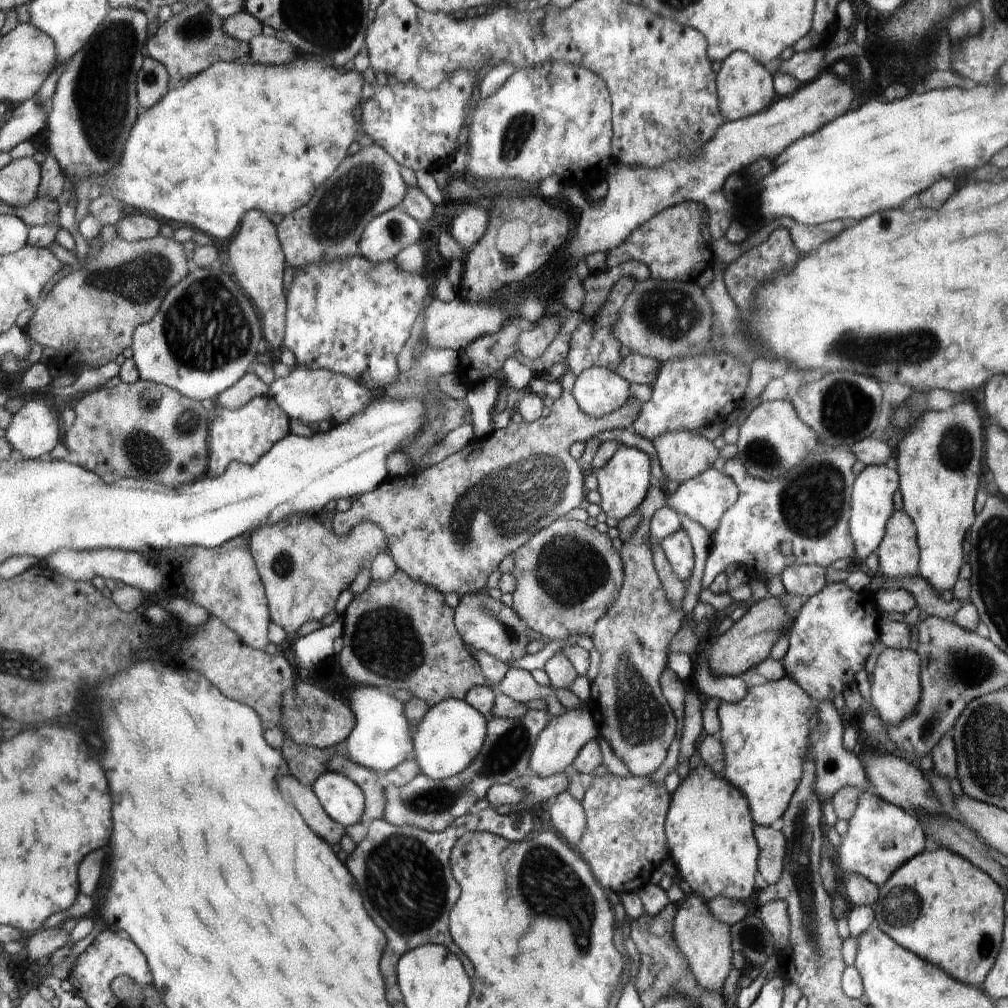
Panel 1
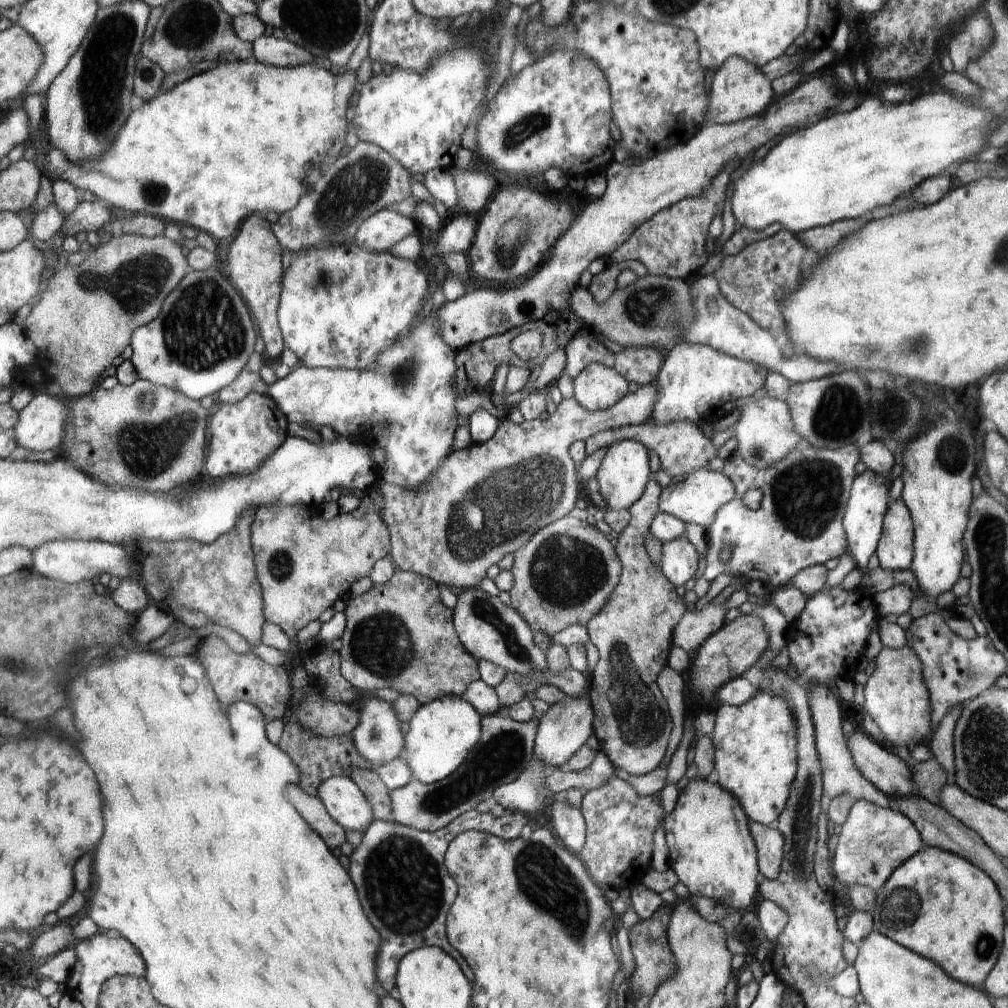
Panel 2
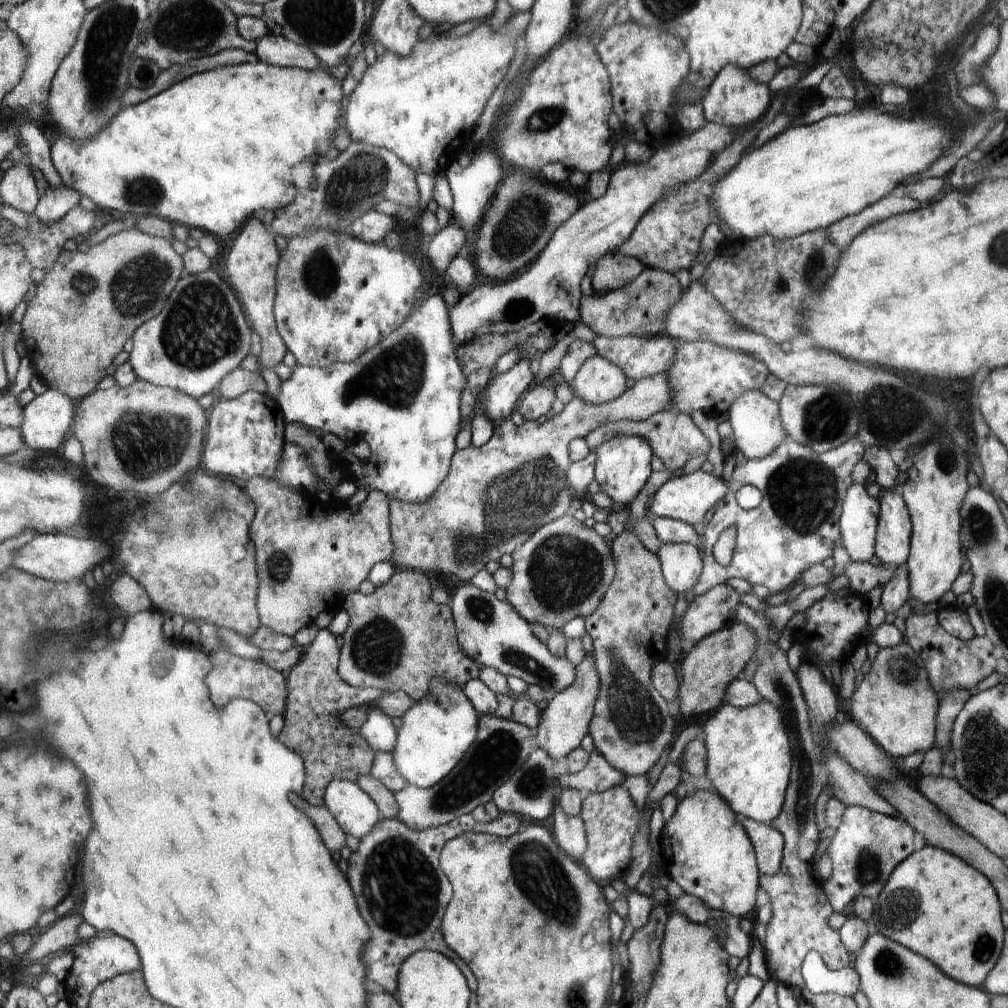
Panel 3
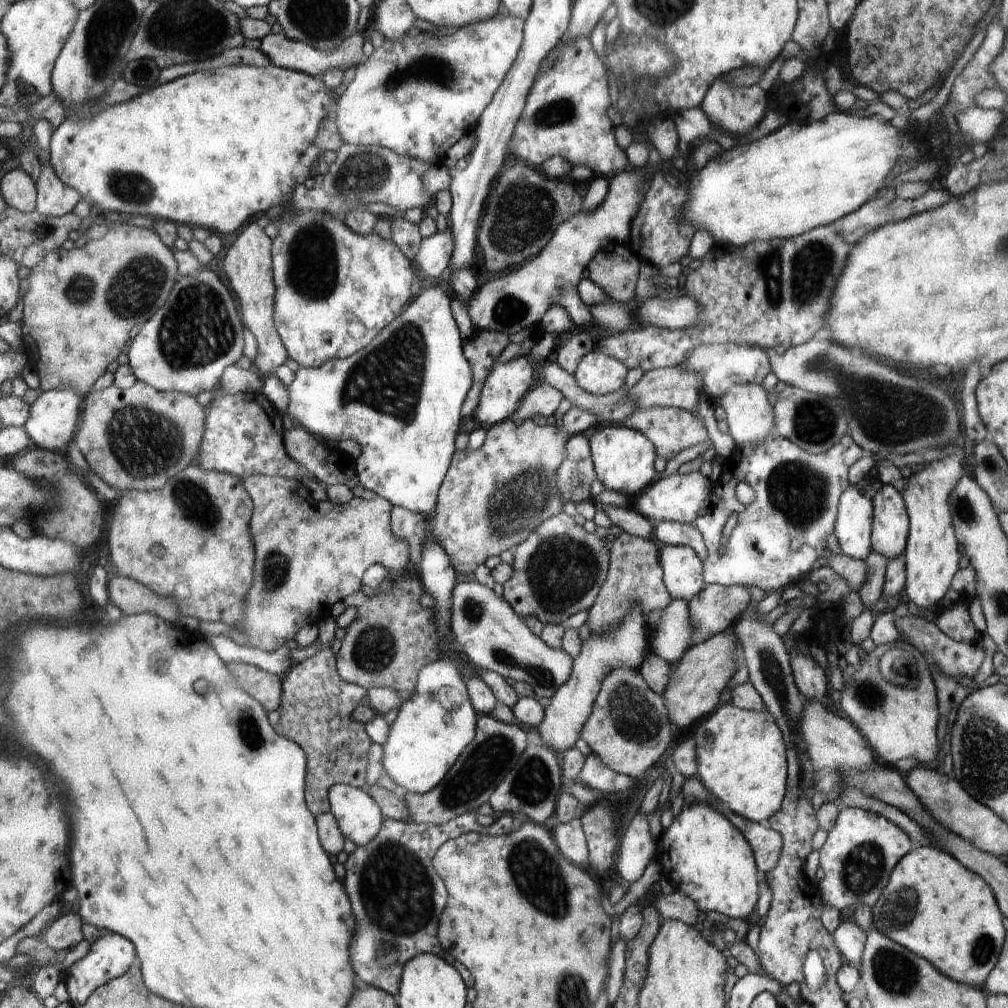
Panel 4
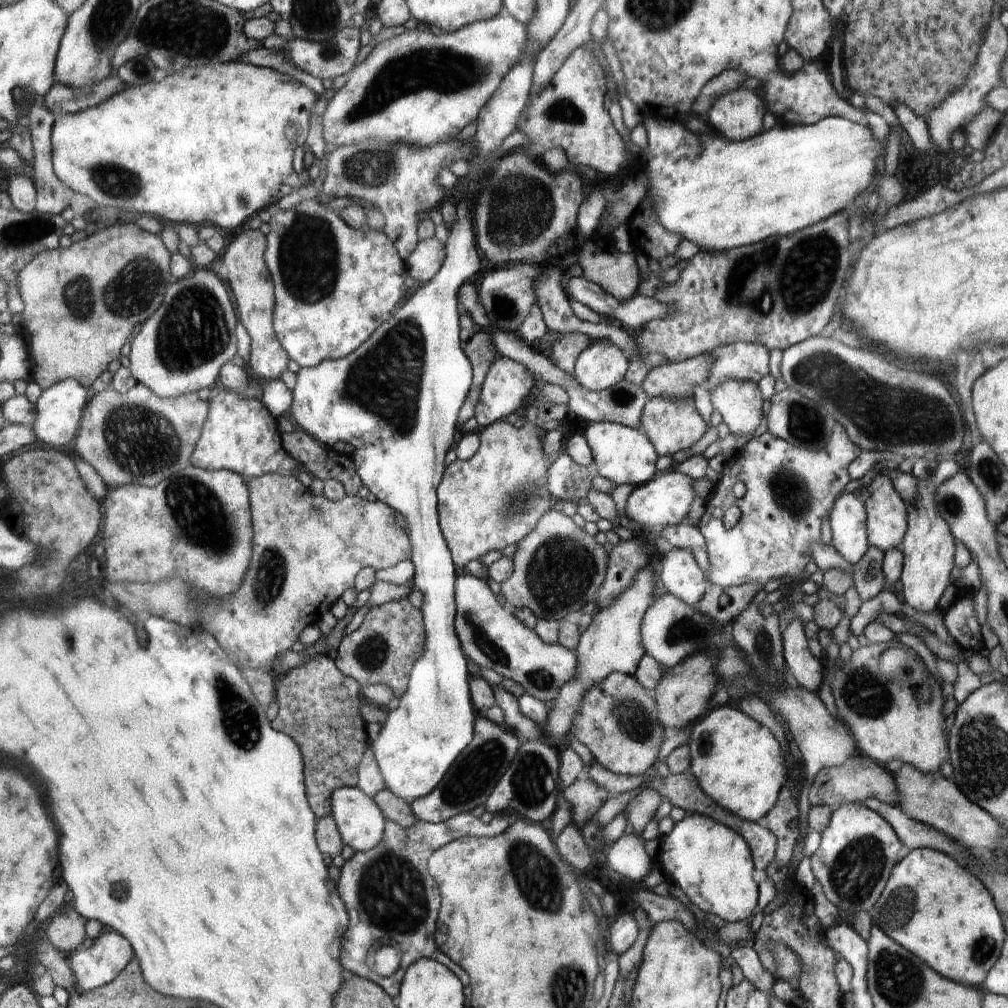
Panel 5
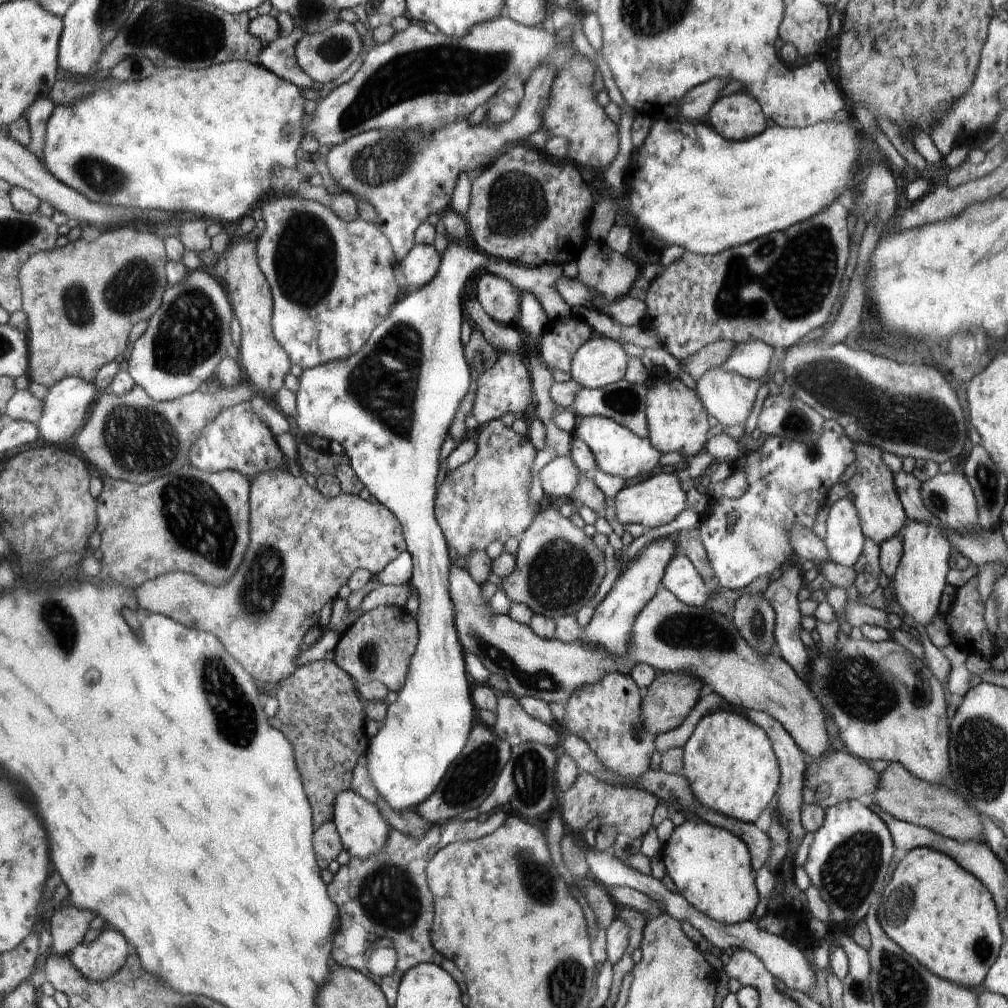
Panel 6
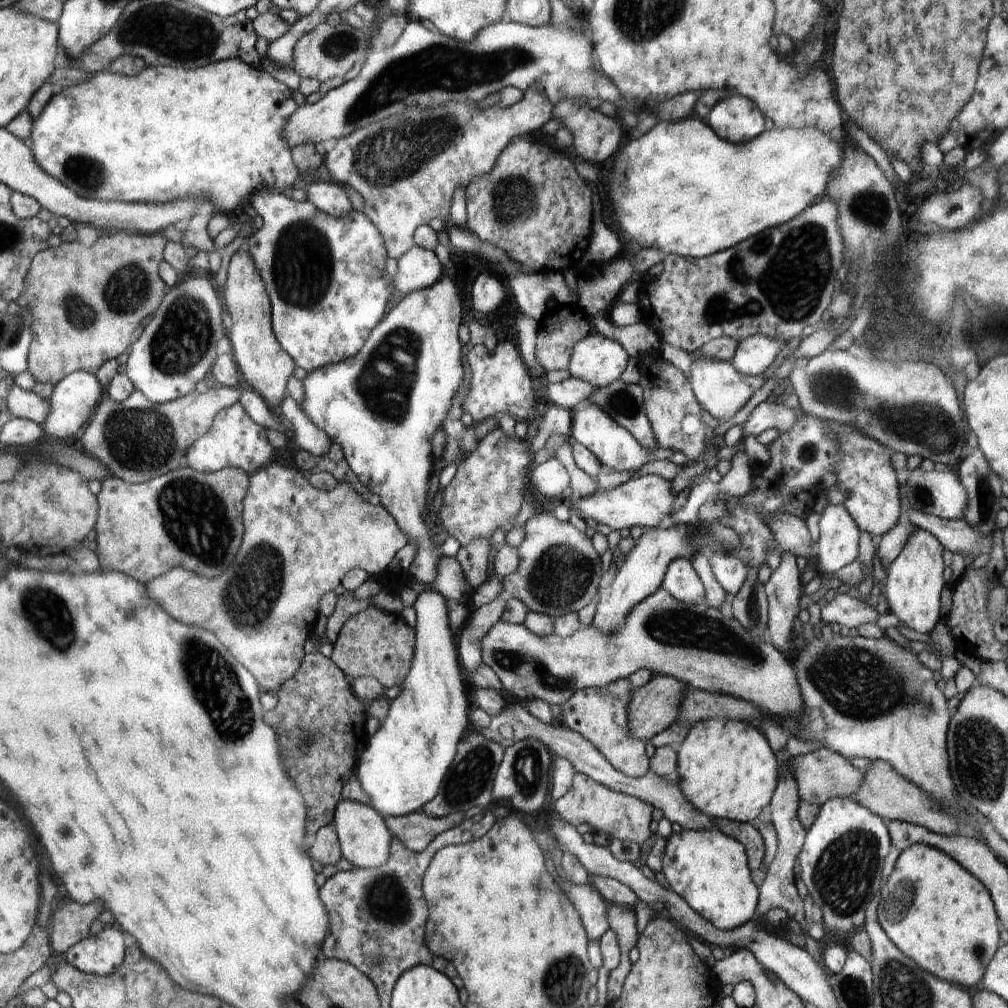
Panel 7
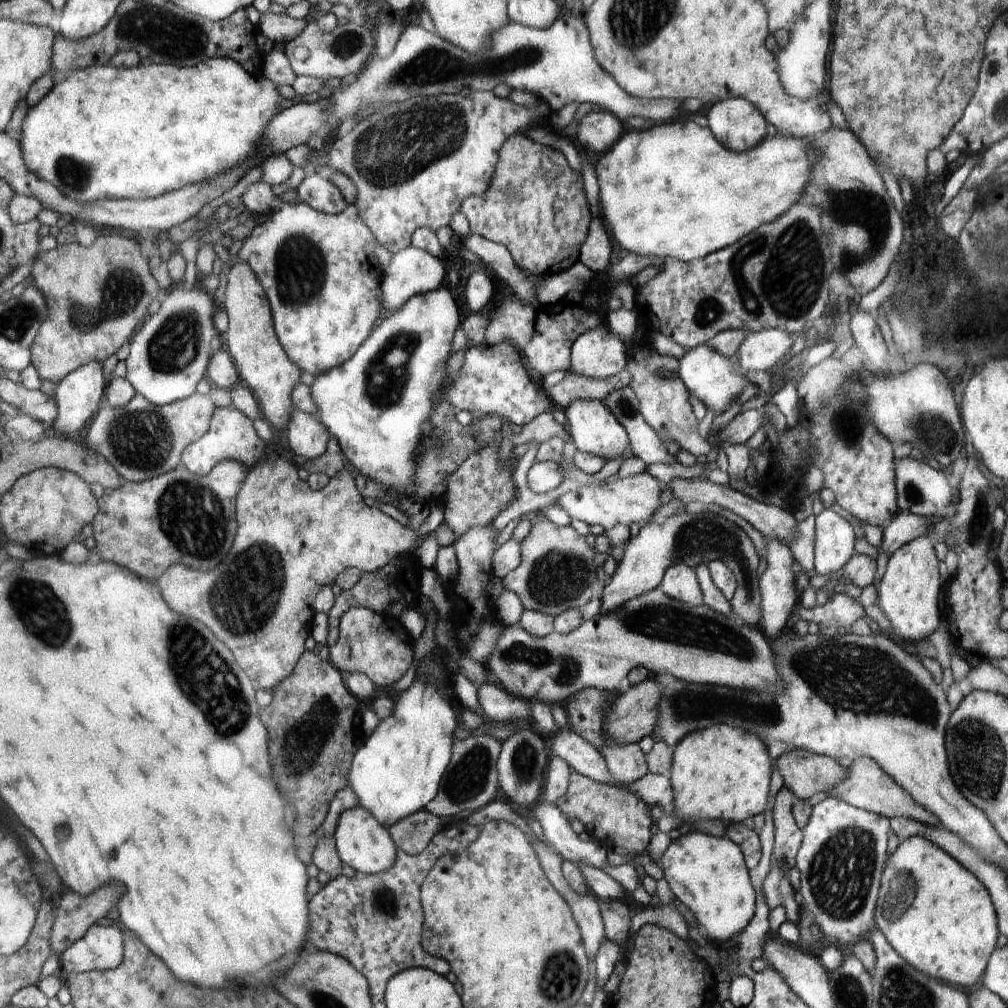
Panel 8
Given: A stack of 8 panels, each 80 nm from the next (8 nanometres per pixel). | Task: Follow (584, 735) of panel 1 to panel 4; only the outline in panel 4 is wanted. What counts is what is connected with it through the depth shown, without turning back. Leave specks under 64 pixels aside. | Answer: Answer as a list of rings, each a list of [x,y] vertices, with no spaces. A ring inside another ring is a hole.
[[[637,607],[623,619],[621,627],[612,635],[591,634],[584,644],[581,643],[580,654],[573,659],[573,672],[568,682],[550,698],[550,704],[546,708],[546,720],[542,721],[538,728],[544,745],[558,756],[574,748],[582,738],[585,724],[594,711],[595,701],[604,685],[606,673],[622,665],[638,669],[649,653],[651,649],[648,645],[648,627]]]

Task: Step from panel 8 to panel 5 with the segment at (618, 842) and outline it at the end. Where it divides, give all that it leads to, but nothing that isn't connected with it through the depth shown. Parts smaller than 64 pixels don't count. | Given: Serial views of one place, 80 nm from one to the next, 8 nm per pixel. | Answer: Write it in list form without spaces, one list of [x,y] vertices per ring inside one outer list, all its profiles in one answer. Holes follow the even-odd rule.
[[[584,773],[570,786],[563,788],[561,796],[571,804],[573,820],[578,827],[592,819],[604,802],[611,797],[608,789],[598,786],[596,781]],[[646,787],[622,812],[628,812],[628,830],[642,834],[644,826],[650,822],[650,818],[656,814],[660,802],[664,798],[660,798],[658,791],[652,787]]]

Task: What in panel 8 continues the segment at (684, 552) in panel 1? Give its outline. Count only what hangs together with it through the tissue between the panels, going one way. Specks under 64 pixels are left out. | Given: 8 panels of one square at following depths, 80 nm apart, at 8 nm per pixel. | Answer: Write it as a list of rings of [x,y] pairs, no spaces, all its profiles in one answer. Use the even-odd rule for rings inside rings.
[[[674,563],[665,572],[659,589],[683,603],[700,606],[704,604],[704,592],[700,581],[696,580],[696,575],[696,569],[690,568],[687,564]]]

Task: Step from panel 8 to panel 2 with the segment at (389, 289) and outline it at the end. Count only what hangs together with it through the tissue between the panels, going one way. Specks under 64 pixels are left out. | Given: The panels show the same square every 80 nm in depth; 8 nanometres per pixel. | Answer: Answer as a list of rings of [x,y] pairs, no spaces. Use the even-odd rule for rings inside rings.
[[[464,215],[444,223],[436,248],[442,254],[438,256],[443,258],[444,253],[454,251],[466,253],[476,238],[476,221],[476,217]]]

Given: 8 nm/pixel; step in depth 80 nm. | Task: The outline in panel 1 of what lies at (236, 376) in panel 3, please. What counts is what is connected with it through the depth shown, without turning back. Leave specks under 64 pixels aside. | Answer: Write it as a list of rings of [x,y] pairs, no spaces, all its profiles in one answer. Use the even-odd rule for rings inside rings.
[[[246,373],[236,384],[218,395],[217,406],[228,410],[238,410],[254,397],[264,396],[269,392],[269,385],[264,384],[254,373]]]

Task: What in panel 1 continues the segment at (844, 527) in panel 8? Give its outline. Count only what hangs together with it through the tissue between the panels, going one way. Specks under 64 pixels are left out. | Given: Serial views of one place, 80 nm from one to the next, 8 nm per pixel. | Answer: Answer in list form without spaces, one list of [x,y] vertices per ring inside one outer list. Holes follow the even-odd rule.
[[[895,465],[866,466],[857,476],[852,492],[852,514],[849,518],[850,532],[856,545],[854,559],[866,559],[871,552],[876,552],[885,538],[888,522],[893,516],[892,498],[898,490],[898,471]]]

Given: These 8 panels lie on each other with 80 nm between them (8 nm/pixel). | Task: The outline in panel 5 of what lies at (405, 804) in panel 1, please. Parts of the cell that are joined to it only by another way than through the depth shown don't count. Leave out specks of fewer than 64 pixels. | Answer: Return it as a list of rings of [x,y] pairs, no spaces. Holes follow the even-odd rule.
[[[480,715],[476,718],[472,742],[452,762],[436,790],[409,804],[417,820],[441,823],[452,819],[453,816],[470,813],[477,806],[485,804],[488,796],[516,756],[516,751],[520,750],[521,744],[522,740],[516,733]]]

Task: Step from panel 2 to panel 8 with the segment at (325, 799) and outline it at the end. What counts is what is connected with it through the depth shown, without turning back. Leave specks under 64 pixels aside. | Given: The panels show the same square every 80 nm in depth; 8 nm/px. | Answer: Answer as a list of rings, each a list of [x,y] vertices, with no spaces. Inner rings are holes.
[[[360,805],[341,812],[333,837],[342,862],[358,873],[380,874],[396,863],[398,848],[389,829],[380,823],[369,809]]]

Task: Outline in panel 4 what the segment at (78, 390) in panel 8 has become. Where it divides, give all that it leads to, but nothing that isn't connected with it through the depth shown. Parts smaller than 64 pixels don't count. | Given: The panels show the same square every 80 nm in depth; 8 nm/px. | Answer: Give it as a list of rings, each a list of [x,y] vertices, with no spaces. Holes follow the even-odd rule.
[[[72,389],[43,391],[40,398],[32,405],[30,418],[25,426],[32,442],[38,447],[51,451],[64,451],[70,442],[74,443],[84,411],[82,399],[83,397]]]

